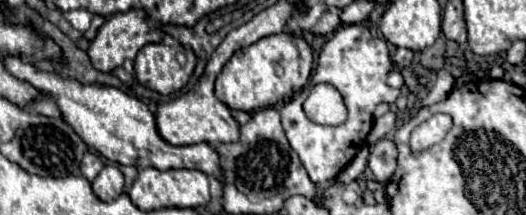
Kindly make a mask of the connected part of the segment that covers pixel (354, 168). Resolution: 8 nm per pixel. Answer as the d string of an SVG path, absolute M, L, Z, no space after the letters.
M363 145L363 147L359 149L357 157L353 157L353 161L339 173L337 181L343 183L343 185L349 183L349 181L355 181L355 179L363 173L363 169L365 169L365 165L367 165L367 157L369 157L369 149L367 149L367 145Z

